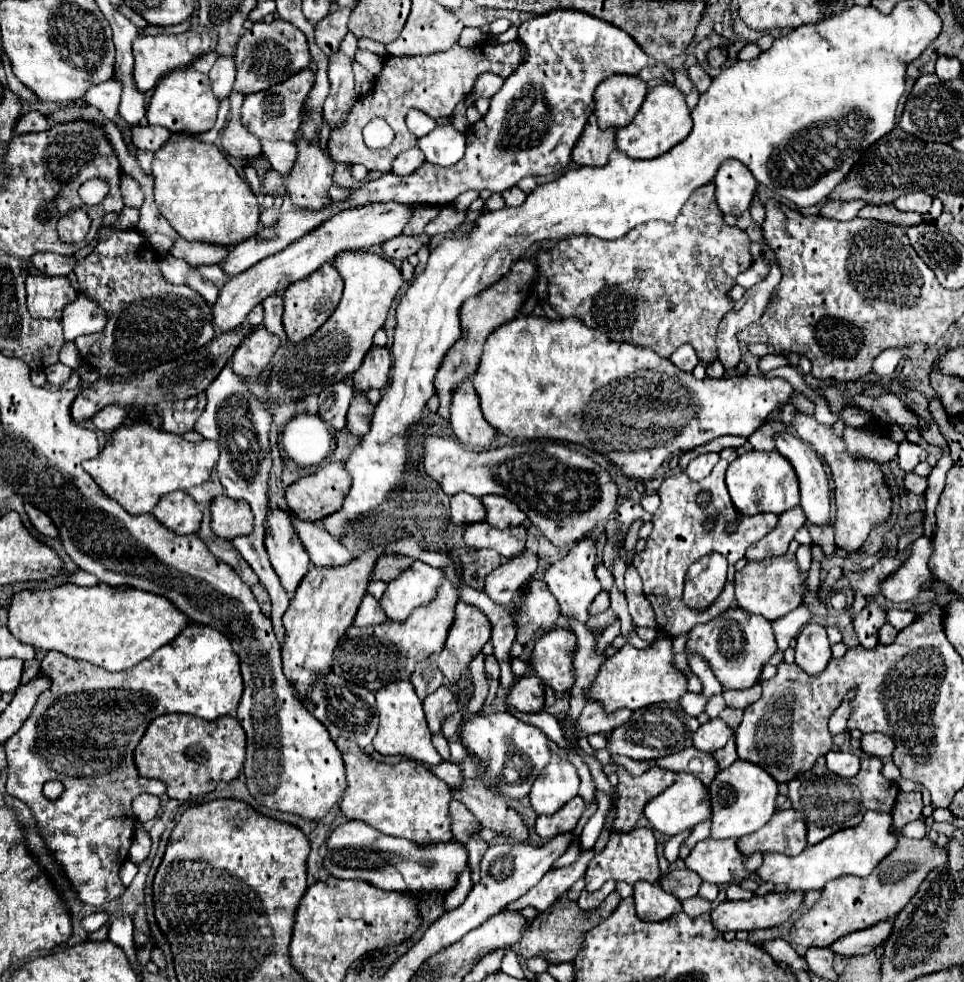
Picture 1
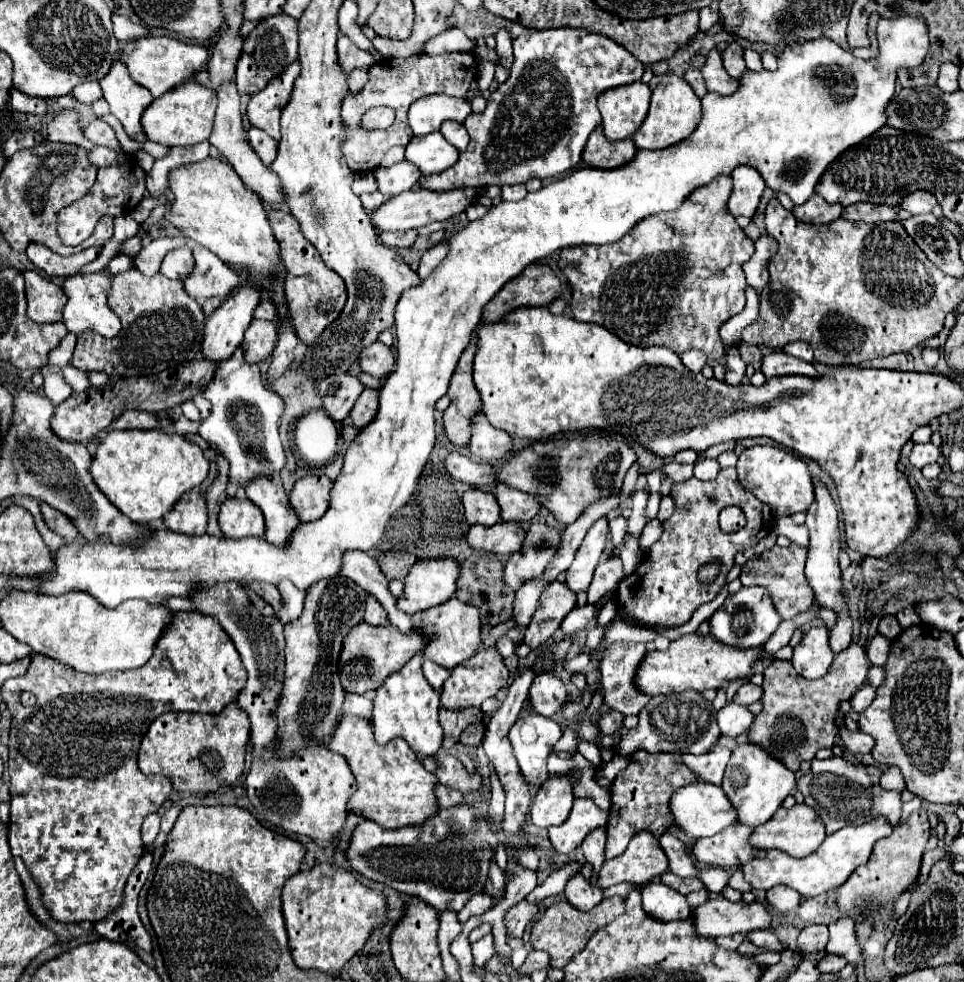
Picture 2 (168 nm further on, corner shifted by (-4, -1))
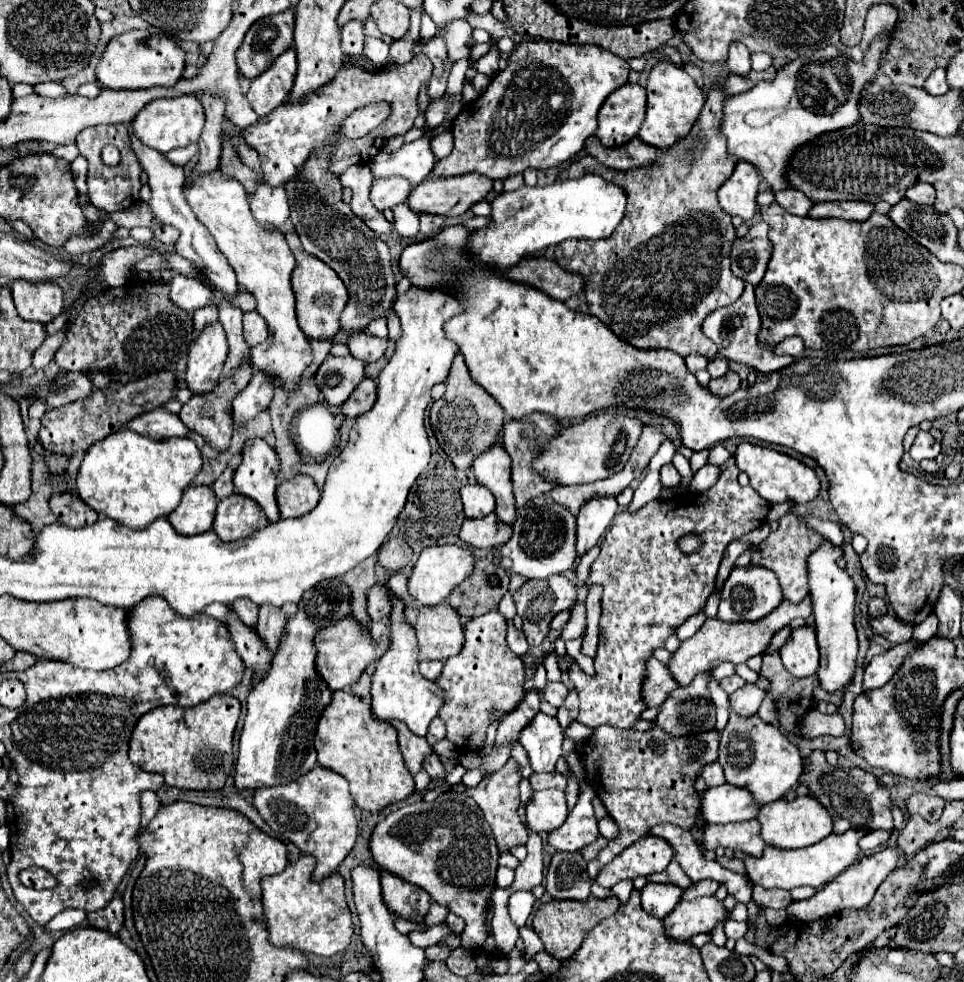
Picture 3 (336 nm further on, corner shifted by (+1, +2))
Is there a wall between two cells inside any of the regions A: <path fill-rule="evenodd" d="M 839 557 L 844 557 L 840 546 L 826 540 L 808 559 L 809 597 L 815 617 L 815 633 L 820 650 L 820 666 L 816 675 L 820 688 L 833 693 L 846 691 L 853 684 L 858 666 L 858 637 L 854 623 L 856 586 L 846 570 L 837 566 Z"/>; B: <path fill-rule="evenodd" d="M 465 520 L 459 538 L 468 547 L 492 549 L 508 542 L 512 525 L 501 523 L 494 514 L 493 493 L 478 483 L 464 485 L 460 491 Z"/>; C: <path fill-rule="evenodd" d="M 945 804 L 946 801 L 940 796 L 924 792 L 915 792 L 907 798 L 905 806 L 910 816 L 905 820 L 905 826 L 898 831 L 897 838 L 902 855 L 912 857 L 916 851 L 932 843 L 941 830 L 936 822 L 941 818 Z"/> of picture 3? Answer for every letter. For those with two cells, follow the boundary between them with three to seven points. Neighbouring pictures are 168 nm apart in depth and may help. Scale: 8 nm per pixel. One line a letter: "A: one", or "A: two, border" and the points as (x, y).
A: one
B: two, border (493, 513), (491, 512), (481, 517), (466, 518)
C: two, border (910, 815), (919, 814), (927, 821), (935, 823)

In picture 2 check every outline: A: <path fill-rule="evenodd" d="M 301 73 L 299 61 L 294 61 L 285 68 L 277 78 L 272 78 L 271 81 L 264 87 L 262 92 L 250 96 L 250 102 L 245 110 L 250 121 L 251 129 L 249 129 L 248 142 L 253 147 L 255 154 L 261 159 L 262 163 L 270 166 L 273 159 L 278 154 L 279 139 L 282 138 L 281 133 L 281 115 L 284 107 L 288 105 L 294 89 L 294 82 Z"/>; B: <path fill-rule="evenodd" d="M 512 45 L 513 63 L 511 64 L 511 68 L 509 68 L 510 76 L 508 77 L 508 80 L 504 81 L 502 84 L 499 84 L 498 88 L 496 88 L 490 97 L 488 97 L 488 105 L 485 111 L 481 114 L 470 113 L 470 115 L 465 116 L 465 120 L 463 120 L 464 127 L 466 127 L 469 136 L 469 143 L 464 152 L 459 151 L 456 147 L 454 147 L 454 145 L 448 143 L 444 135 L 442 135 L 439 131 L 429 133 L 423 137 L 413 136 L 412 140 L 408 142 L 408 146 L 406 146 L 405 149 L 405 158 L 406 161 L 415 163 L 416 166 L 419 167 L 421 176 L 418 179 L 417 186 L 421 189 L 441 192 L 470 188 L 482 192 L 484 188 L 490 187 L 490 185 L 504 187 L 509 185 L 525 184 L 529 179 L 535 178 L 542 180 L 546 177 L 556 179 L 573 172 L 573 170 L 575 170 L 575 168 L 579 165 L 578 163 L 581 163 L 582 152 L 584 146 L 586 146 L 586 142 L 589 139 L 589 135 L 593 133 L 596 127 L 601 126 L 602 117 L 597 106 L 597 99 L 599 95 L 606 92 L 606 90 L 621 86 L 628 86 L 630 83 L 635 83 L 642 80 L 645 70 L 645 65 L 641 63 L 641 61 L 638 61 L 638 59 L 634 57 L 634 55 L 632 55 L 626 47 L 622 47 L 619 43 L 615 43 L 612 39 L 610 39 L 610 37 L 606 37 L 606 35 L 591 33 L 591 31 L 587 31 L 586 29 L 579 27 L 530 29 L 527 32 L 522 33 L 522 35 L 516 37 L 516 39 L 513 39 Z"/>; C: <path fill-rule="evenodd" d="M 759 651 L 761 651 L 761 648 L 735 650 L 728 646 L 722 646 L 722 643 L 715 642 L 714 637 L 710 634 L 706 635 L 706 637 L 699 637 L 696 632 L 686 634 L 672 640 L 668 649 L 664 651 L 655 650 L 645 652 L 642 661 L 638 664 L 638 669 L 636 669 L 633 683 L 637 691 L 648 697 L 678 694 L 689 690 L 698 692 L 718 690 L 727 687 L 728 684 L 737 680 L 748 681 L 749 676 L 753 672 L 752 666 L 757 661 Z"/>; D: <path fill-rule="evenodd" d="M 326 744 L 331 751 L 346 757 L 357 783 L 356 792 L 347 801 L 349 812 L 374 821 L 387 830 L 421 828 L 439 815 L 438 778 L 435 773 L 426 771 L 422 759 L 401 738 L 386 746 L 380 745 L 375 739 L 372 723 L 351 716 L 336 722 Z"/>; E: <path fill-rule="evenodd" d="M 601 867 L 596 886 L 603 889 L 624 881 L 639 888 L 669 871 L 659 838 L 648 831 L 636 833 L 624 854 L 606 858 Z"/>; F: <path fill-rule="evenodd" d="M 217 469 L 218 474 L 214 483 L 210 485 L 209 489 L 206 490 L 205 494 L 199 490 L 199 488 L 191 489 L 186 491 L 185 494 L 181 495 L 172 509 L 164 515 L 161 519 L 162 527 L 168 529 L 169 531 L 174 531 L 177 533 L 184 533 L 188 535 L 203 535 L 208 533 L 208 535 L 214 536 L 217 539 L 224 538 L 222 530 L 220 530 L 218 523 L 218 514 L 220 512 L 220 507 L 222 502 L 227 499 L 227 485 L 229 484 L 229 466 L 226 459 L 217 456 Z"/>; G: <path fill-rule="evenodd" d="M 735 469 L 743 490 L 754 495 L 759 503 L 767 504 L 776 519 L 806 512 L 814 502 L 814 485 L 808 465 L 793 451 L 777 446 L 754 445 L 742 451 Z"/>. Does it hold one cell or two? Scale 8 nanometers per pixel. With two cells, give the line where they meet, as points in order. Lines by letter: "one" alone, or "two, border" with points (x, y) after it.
A: two, border (251, 127), (254, 126), (263, 130), (278, 141)
B: two, border (460, 151), (457, 161), (451, 166), (437, 173), (421, 174)
C: one
D: one
E: one
F: two, border (205, 494), (207, 513), (207, 531)
G: one

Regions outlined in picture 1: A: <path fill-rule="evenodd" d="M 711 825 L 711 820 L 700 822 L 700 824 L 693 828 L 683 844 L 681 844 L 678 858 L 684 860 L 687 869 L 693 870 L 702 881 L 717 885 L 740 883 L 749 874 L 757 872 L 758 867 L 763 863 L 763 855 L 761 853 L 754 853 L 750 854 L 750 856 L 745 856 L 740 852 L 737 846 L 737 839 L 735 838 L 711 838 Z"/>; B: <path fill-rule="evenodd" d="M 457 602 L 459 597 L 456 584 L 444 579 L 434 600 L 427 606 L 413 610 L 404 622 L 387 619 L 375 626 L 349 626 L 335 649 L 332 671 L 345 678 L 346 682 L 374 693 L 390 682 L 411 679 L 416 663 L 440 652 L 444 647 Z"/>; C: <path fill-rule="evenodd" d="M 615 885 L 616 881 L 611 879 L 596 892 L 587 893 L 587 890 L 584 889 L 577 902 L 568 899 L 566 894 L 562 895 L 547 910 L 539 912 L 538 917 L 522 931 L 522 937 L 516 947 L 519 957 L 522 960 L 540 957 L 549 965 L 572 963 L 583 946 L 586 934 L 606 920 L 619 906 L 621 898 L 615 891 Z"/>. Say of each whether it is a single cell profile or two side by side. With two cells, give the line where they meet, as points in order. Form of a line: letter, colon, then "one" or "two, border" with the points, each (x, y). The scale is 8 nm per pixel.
A: two, border (710, 837), (701, 839), (689, 851), (684, 860)
B: one
C: two, border (614, 891), (597, 906), (589, 909), (583, 909), (577, 902)

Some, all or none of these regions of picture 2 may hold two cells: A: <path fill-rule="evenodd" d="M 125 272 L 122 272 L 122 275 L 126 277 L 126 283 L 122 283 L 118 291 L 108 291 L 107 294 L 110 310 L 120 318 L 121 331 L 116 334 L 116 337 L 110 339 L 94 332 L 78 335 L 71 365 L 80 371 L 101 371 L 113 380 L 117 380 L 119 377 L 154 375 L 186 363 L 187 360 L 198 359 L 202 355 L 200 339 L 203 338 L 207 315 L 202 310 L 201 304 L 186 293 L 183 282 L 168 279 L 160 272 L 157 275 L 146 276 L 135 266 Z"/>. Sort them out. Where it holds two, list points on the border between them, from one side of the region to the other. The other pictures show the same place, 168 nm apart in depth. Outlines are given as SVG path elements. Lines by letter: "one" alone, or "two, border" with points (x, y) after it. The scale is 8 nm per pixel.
A: one

